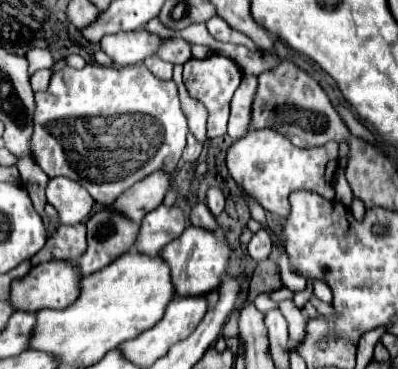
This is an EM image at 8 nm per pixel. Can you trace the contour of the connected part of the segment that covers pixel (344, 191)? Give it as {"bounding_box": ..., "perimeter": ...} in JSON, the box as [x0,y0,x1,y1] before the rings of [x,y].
{"bounding_box":[336,171,354,209],"perimeter":[[[340,171],[336,175],[336,201],[340,201],[344,207],[350,209],[352,207],[352,199],[354,199],[354,195],[352,195],[352,191],[350,191],[350,187],[348,187],[342,171]]]}

